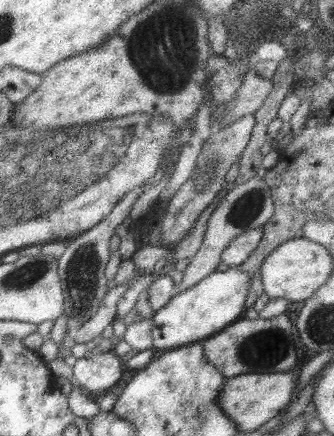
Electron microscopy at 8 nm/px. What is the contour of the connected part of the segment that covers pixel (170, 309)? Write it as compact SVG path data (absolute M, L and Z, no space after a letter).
M234 266L225 271L214 271L200 279L195 286L173 294L169 301L150 317L152 347L155 350L171 350L189 343L201 342L219 333L243 316L246 309L243 302L248 287L249 277Z

